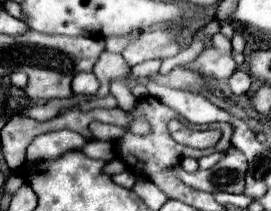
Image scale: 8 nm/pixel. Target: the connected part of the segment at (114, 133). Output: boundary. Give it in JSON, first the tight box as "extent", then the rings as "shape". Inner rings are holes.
{"extent":[90,122,124,142],"shape":[[[100,122],[90,124],[90,132],[94,134],[96,140],[106,140],[106,142],[116,142],[120,136],[124,136],[124,130],[120,126],[100,124]]]}

